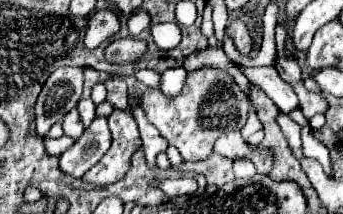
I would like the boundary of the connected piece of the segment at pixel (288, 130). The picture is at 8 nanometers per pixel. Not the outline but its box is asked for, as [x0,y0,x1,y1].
[277,113,301,155]

